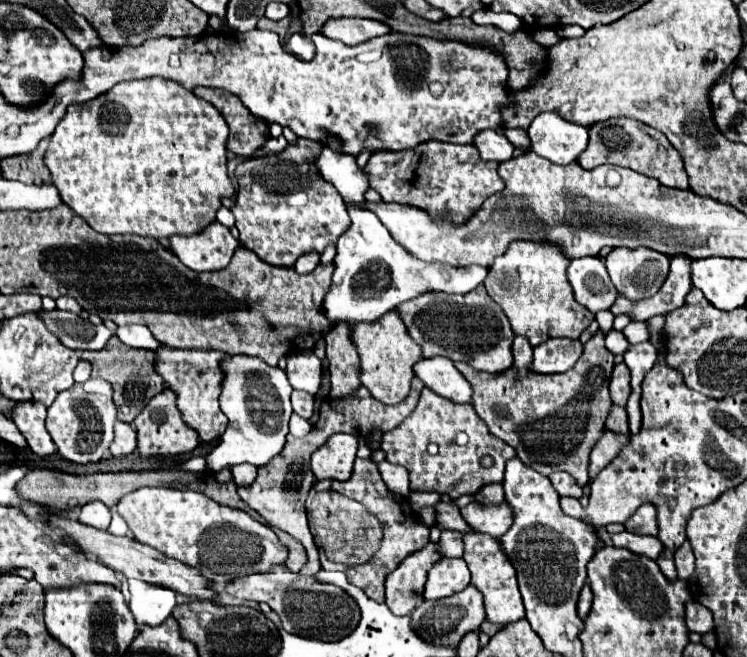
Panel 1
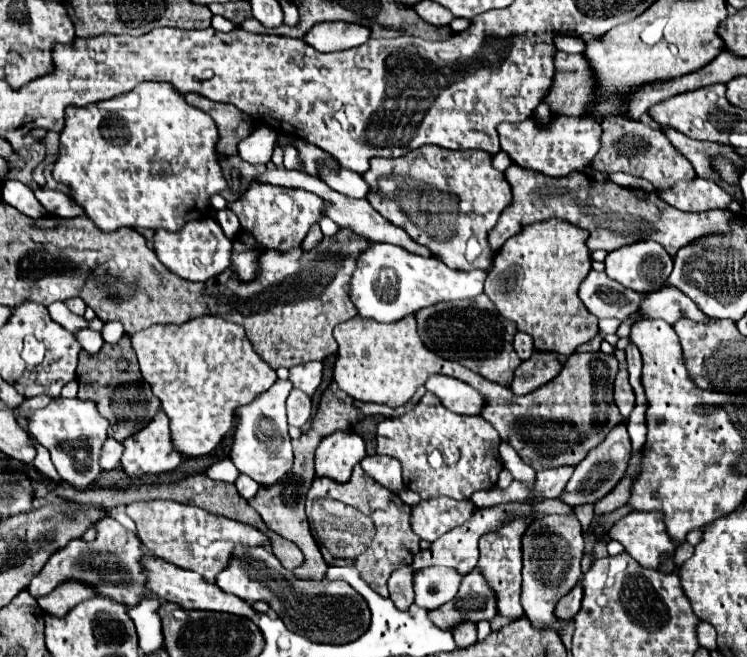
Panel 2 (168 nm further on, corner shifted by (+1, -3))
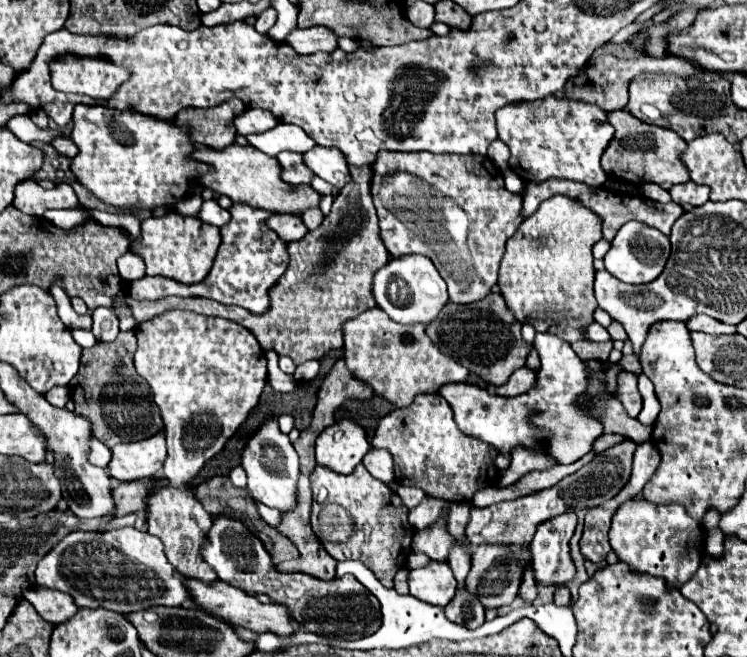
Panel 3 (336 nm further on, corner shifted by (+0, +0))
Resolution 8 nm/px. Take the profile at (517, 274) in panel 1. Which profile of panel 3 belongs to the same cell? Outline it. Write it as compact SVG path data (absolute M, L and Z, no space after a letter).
M564 195L546 199L530 219L524 219L506 243L498 277L500 293L520 323L530 323L536 331L558 335L568 343L584 339L584 327L594 323L592 313L598 307L592 291L592 245L600 237L598 215Z

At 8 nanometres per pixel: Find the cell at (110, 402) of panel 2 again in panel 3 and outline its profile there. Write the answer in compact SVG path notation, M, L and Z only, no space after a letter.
M120 333L120 337L112 343L96 343L92 349L82 351L82 361L76 377L68 383L72 393L72 401L76 405L74 413L86 415L92 423L92 437L106 443L106 447L114 447L116 443L126 441L142 441L162 431L164 423L160 419L160 411L152 399L152 391L142 377L124 377L120 375L120 361L114 357L116 347L124 345L126 351L134 351L136 339L128 333Z

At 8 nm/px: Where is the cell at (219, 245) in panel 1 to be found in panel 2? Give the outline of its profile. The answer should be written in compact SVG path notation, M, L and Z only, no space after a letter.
M201 218L187 222L179 232L157 230L153 250L157 258L177 276L191 282L205 282L217 274L221 274L229 266L229 246L233 242L223 234L221 226L213 218Z

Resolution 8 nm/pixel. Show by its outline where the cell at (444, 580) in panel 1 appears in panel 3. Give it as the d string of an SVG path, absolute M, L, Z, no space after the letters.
M430 561L422 569L412 569L408 573L408 585L410 595L440 607L448 605L458 587L448 563L436 563L436 561Z

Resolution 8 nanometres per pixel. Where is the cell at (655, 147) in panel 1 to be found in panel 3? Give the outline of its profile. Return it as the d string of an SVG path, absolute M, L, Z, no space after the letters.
M624 109L608 113L608 119L616 127L616 133L602 155L602 169L606 171L606 175L632 183L636 187L640 187L642 183L656 183L666 191L672 185L690 181L688 171L680 161L680 153L686 149L686 141L680 135L674 135L674 131L666 131L664 127L646 125Z

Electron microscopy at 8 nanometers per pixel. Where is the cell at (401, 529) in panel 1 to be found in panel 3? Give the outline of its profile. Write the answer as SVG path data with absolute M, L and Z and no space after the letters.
M316 465L310 473L310 483L318 503L338 503L350 513L354 521L354 535L346 541L346 545L352 551L352 559L362 561L370 571L374 571L384 587L394 587L394 575L398 569L406 567L414 535L414 527L408 523L408 507L402 499L388 485L374 479L364 465L358 465L352 475L340 475Z

